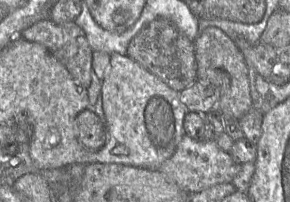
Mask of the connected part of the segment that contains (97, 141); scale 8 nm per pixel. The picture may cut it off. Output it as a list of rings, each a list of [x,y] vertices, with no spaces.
[[[93,108],[82,110],[75,119],[76,135],[82,146],[97,151],[108,141],[105,123],[97,116]]]

